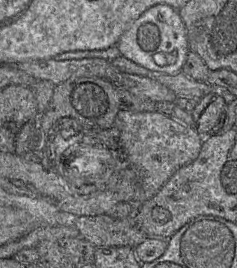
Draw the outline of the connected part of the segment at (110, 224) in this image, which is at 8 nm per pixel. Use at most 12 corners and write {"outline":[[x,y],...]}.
{"outline":[[81,216],[74,227],[95,247],[136,247],[147,236],[133,216]]}

